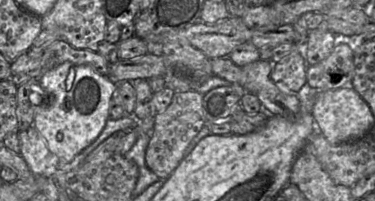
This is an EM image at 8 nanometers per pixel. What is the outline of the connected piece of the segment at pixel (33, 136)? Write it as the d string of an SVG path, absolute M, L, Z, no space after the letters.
M34 126L26 129L20 129L17 133L20 141L20 155L25 160L34 176L48 177L52 176L55 172L62 172L57 170L59 159L49 151L46 142Z

